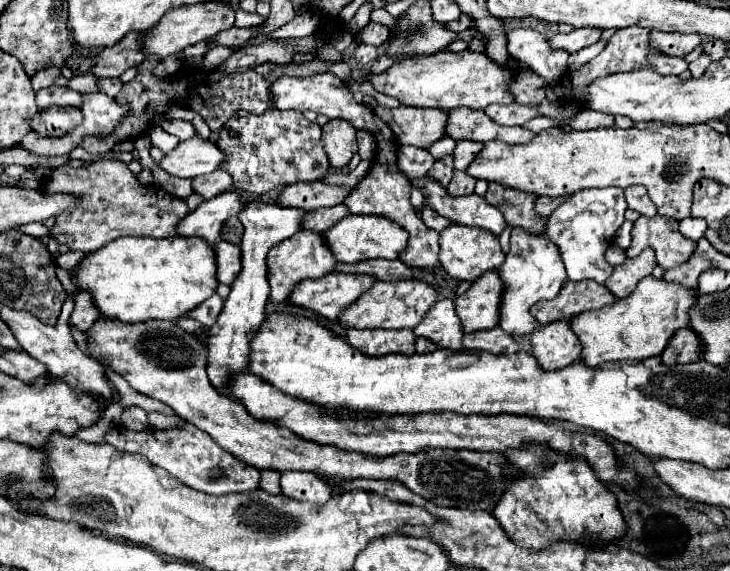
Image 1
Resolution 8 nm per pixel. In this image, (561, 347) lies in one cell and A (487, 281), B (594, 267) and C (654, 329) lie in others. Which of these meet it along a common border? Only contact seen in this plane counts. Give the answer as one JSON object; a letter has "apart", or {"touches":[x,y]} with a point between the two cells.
{"A":"apart","B":"apart","C":{"touches":[577,337]}}

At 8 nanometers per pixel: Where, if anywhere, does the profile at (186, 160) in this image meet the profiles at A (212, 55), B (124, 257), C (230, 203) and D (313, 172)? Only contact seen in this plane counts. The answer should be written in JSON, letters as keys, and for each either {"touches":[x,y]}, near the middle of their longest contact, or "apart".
{"A":"apart","B":"apart","C":"apart","D":{"touches":[224,152]}}

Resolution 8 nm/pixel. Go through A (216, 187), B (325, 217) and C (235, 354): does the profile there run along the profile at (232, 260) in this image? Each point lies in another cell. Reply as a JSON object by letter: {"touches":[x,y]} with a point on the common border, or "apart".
{"A":"apart","B":"apart","C":{"touches":[241,265]}}

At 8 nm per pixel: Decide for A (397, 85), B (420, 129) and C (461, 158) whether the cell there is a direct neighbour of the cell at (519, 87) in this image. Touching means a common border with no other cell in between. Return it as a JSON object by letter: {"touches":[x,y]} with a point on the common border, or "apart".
{"A":{"touches":[513,82]},"B":"apart","C":"apart"}

